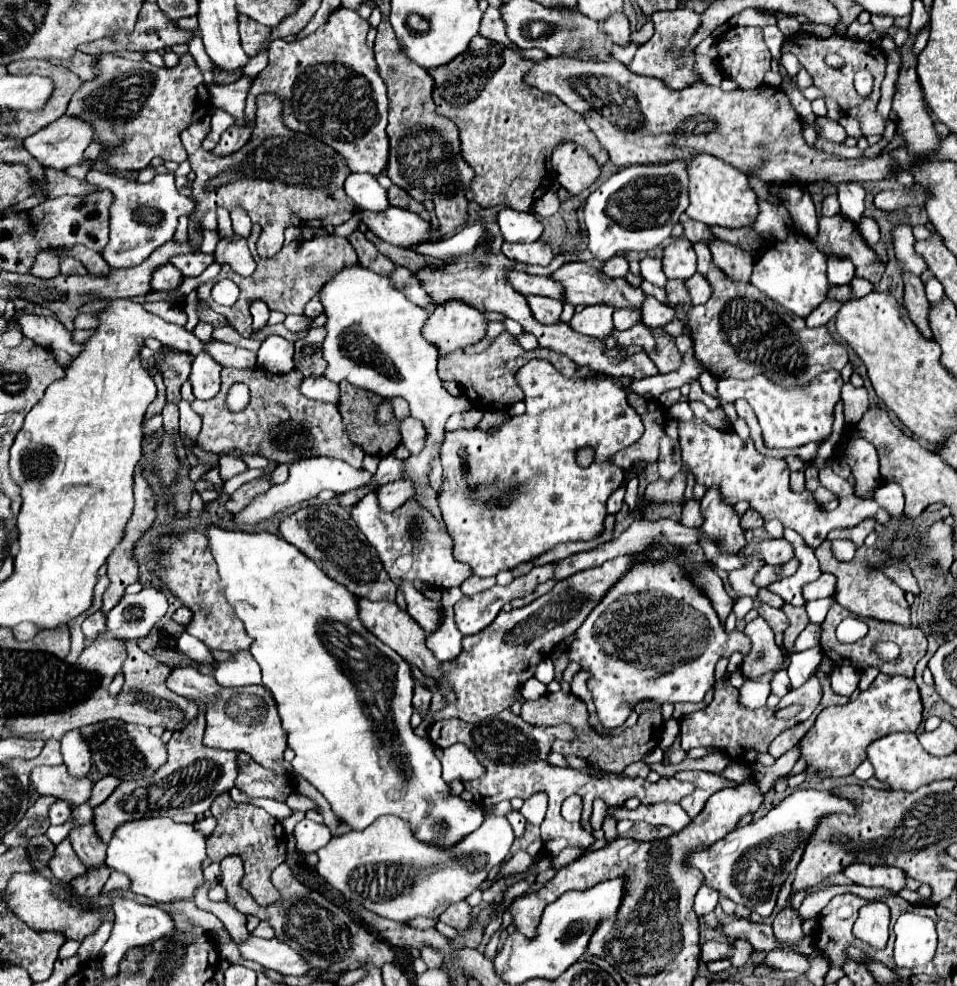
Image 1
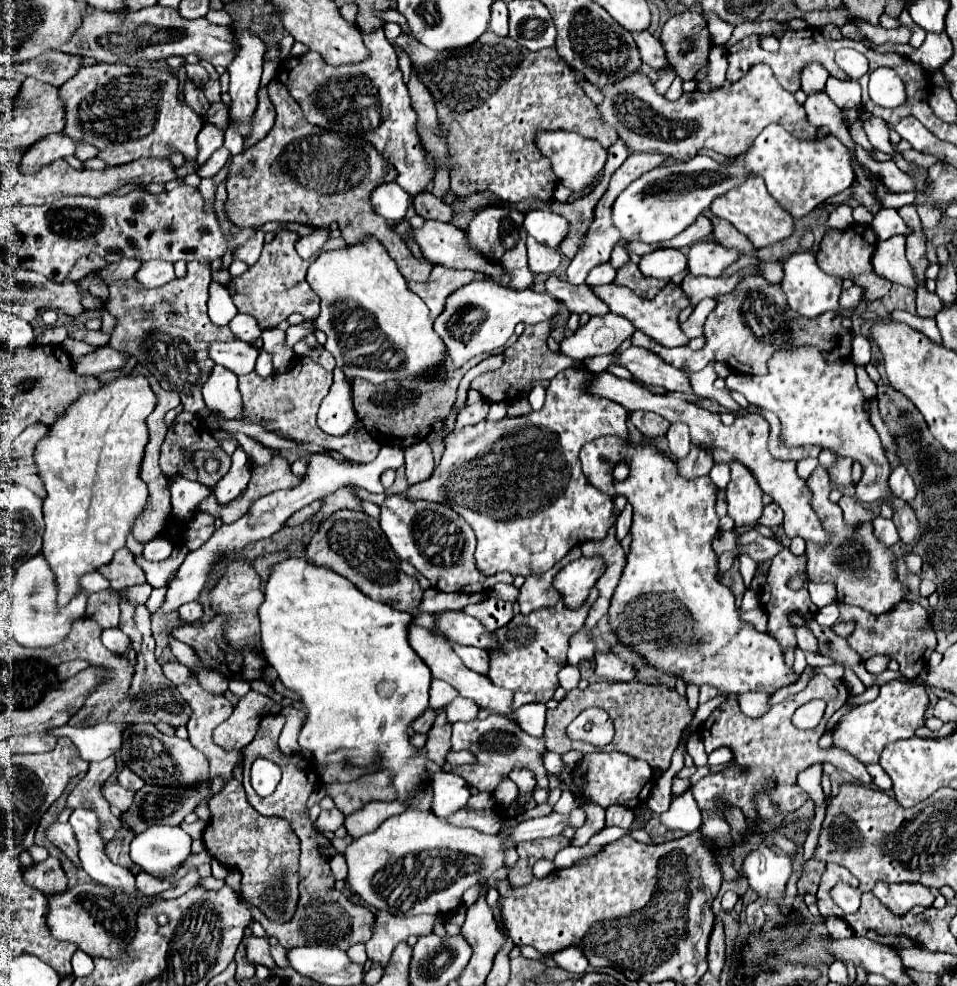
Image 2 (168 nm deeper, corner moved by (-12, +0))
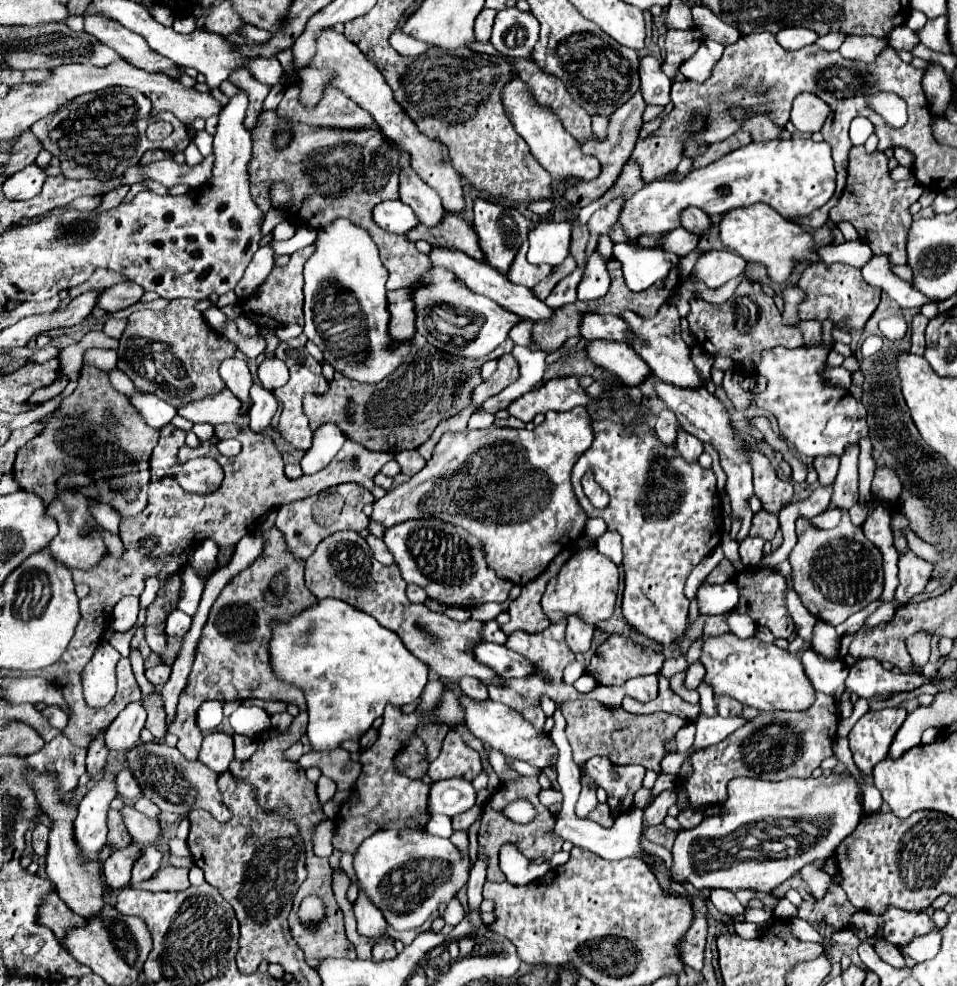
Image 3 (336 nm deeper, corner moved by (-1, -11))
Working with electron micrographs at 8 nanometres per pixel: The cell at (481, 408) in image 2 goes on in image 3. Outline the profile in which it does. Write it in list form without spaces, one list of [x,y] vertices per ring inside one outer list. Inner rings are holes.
[[[480,410],[480,412],[471,415],[467,428],[469,430],[488,428],[488,426],[492,426],[492,422],[494,422],[494,416]]]

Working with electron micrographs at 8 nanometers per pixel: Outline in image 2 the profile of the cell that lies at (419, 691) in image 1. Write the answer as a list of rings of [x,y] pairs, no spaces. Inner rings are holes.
[[[427,707],[427,711],[413,723],[413,729],[417,731],[417,733],[427,733],[429,729],[431,729],[431,725],[433,725],[433,721],[435,721],[435,709],[431,709],[431,707]]]

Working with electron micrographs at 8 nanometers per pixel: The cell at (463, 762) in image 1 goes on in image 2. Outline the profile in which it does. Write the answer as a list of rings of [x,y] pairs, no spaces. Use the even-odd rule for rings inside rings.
[[[449,751],[447,763],[451,767],[461,767],[461,765],[467,765],[467,763],[477,763],[477,757],[471,751]]]

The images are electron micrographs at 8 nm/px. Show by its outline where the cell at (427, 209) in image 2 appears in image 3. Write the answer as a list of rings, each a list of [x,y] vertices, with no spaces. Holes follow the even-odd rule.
[[[446,214],[442,224],[436,228],[426,228],[424,224],[416,226],[414,232],[408,232],[408,238],[412,238],[414,242],[426,240],[432,246],[458,250],[474,260],[484,260],[484,254],[478,246],[478,234],[474,234],[472,222],[454,214]]]

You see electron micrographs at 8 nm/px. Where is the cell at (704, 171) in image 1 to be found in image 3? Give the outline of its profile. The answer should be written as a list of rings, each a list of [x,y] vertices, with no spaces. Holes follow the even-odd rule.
[[[752,204],[748,208],[734,208],[728,214],[724,214],[720,222],[720,240],[740,254],[746,262],[762,262],[768,270],[768,276],[776,284],[784,284],[796,262],[820,262],[814,238],[810,232],[804,232],[800,224],[794,224],[786,218],[782,218],[776,210],[772,210],[766,204]]]

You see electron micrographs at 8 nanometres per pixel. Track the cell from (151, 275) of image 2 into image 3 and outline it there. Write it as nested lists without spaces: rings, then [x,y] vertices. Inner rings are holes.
[[[120,282],[108,290],[104,290],[100,296],[98,296],[98,302],[96,306],[102,308],[104,312],[118,312],[118,310],[124,310],[132,304],[136,304],[140,300],[140,296],[144,294],[144,290],[134,284],[134,282]]]

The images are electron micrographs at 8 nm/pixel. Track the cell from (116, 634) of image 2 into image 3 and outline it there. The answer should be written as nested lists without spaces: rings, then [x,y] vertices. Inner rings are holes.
[[[102,642],[94,654],[94,658],[82,670],[84,698],[90,706],[102,708],[116,694],[116,674],[114,668],[120,660],[120,652],[112,648],[108,642]]]

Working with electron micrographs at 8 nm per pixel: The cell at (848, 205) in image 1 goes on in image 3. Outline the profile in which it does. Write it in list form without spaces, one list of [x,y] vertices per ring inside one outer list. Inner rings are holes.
[[[810,138],[752,142],[728,152],[702,170],[686,174],[686,178],[680,182],[650,182],[624,204],[620,212],[620,224],[630,238],[640,238],[642,234],[652,236],[678,228],[680,210],[686,206],[698,206],[706,214],[726,214],[728,210],[756,202],[772,206],[784,218],[808,216],[816,208],[824,206],[834,196],[834,190],[836,170],[828,142],[814,142]]]

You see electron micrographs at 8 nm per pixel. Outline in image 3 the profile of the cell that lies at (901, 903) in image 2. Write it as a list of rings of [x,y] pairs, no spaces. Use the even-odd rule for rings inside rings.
[[[890,908],[884,916],[884,936],[886,942],[894,946],[906,946],[918,936],[926,936],[936,930],[934,920],[926,912],[906,912],[898,908]]]

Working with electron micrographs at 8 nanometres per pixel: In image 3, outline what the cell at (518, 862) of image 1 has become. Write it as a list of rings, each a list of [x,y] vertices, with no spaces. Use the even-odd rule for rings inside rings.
[[[458,898],[450,900],[448,906],[446,906],[446,910],[444,910],[444,920],[446,920],[446,924],[456,926],[462,918],[464,918],[464,906],[460,904]]]

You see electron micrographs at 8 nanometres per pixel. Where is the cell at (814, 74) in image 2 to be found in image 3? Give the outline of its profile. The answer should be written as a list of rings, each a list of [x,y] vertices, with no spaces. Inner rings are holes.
[[[799,94],[793,102],[790,120],[796,130],[804,134],[812,134],[821,130],[830,108],[814,94]]]

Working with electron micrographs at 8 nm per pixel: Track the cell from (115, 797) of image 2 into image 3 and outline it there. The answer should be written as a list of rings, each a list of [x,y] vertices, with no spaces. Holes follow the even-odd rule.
[[[124,806],[122,814],[124,814],[124,824],[126,824],[130,836],[136,842],[140,842],[140,844],[154,842],[154,844],[158,844],[158,840],[162,836],[162,826],[160,826],[160,822],[156,818],[154,820],[146,818],[144,814],[140,814],[132,806]]]

